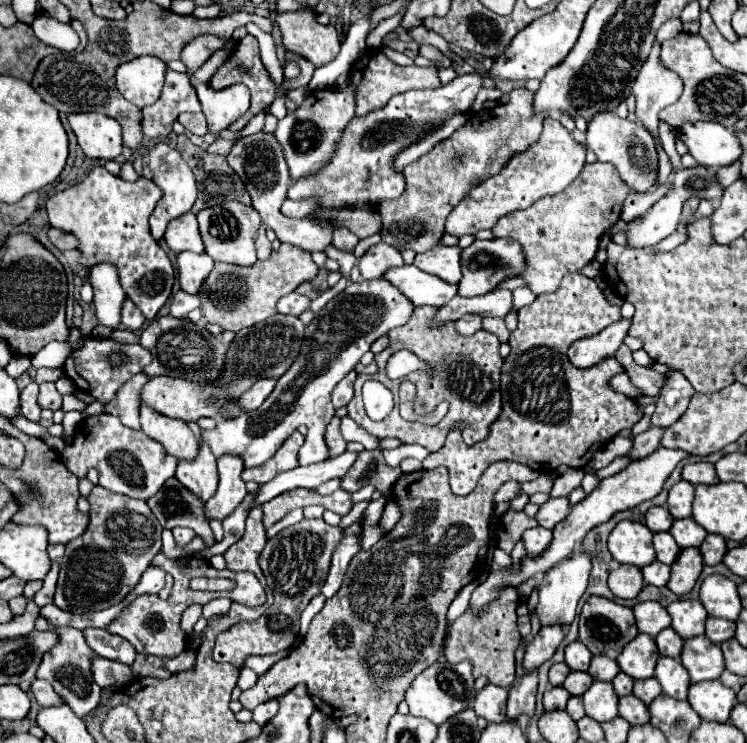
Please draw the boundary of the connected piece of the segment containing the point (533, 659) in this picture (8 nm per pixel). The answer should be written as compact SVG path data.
M556 626L540 628L536 638L526 646L526 654L524 654L524 662L522 662L524 672L538 670L546 660L550 660L562 640L564 640L564 630L560 626L558 628Z

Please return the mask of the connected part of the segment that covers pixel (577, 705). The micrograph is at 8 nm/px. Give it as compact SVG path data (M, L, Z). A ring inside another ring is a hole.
M570 696L570 700L568 700L568 708L566 708L566 712L572 716L572 720L580 720L580 718L584 718L586 716L586 712L584 712L584 704L582 704L582 700L580 698L576 698L576 696Z

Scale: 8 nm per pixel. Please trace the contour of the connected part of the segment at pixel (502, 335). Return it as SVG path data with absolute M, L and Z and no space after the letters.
M484 318L482 320L482 328L496 334L500 338L500 342L506 342L510 332L506 330L506 324L504 324L504 318Z

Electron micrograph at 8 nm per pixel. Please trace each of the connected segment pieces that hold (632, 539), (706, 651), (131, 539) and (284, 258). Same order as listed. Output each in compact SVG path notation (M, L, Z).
M632 520L618 522L608 538L608 550L620 564L632 564L638 568L656 560L650 528Z
M696 636L686 640L680 658L692 682L716 680L724 670L724 656L720 646L712 644L706 636Z
M94 486L88 502L90 524L82 536L66 544L54 596L54 604L72 614L88 614L122 602L162 548L162 526L144 500Z
M282 244L270 254L270 258L258 260L250 268L216 262L200 292L200 310L208 322L220 324L224 330L238 332L246 326L254 326L274 316L276 302L282 296L294 292L302 282L310 282L318 274L318 270L320 268L312 262L310 252L304 252L302 248L296 248L292 244Z

